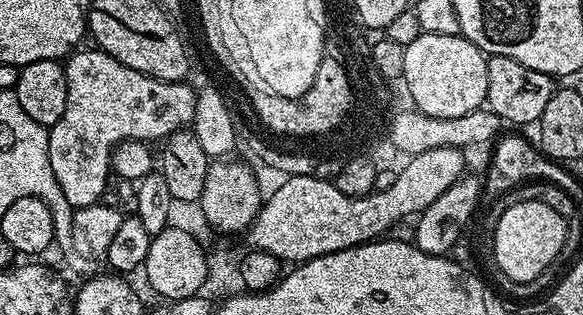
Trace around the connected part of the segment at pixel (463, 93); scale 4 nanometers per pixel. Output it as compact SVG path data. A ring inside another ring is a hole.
M424 32L409 47L405 48L403 80L411 91L411 100L418 111L433 118L461 118L473 110L484 107L487 98L487 56L472 40L458 36L438 36Z

